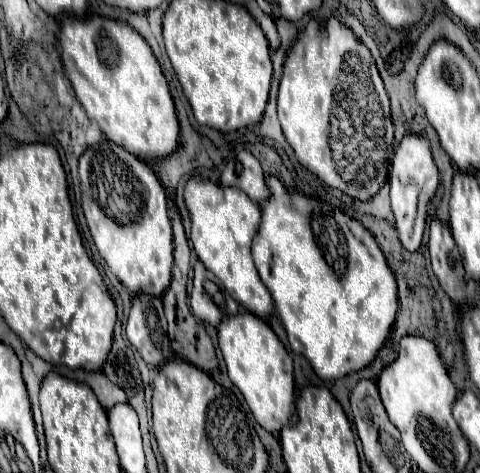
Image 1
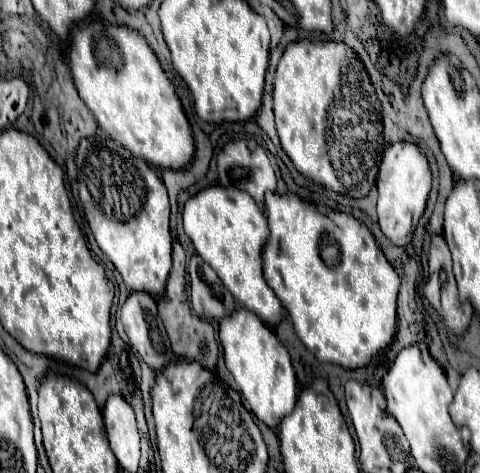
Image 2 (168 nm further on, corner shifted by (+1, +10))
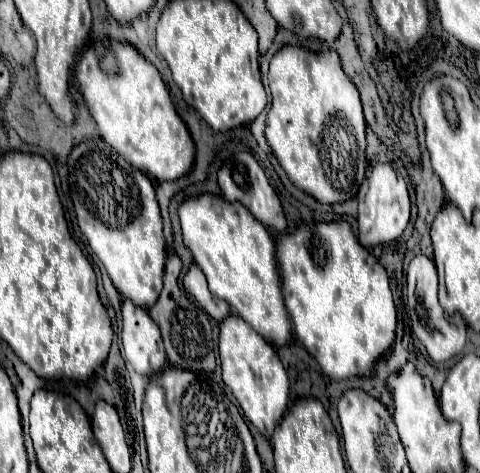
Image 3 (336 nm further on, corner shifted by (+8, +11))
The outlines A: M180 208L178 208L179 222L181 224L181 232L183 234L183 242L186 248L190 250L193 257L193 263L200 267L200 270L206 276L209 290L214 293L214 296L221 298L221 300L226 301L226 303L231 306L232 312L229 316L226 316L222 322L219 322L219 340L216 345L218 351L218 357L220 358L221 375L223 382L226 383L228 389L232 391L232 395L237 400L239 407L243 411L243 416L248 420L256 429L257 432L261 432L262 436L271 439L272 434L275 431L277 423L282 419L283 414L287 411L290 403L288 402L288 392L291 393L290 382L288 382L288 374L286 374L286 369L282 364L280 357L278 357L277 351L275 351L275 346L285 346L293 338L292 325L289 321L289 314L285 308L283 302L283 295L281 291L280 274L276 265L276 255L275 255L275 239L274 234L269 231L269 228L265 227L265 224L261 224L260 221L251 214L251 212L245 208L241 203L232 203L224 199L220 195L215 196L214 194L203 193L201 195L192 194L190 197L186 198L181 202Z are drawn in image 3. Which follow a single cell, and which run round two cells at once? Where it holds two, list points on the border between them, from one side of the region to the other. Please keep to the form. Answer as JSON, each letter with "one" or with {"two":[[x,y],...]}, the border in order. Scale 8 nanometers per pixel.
{"A":{"two":[[232,312],[238,313],[274,346]]}}

